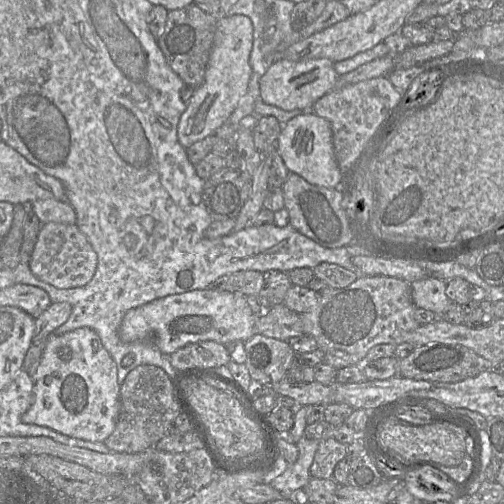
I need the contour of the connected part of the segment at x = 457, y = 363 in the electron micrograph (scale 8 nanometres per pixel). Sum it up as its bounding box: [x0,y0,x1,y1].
[397,342,491,382]

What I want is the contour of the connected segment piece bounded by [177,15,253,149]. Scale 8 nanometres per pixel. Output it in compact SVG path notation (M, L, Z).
M245 15L218 16L204 80L200 86L195 88L178 123L178 141L185 149L208 137L213 131L228 122L230 115L248 89L252 75L249 64L252 45L253 25L250 18Z

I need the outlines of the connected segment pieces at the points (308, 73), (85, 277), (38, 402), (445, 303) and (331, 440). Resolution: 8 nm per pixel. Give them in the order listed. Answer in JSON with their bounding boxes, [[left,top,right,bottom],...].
[[259,57,337,111],[28,222,98,289],[22,327,120,442],[411,278,452,316],[310,435,347,479]]

